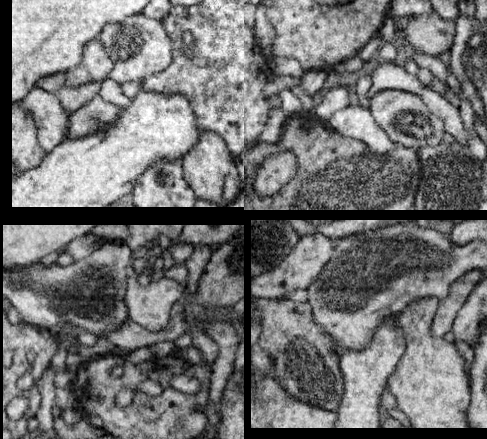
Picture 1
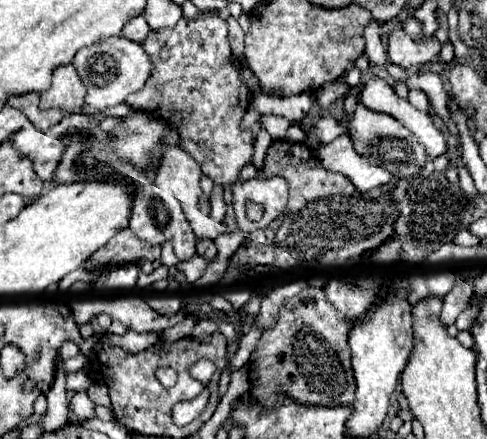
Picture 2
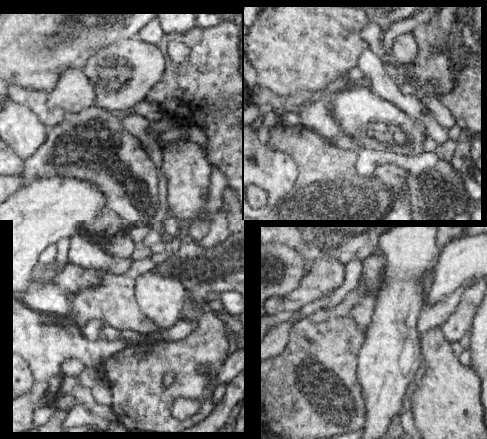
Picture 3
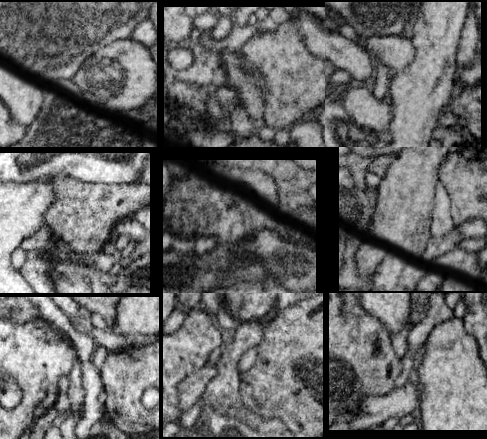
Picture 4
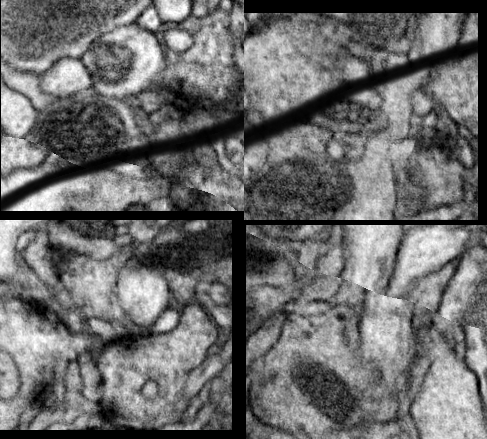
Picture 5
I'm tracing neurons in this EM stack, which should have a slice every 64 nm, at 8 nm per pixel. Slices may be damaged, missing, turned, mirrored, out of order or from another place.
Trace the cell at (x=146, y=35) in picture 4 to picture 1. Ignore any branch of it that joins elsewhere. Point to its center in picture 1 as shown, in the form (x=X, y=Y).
(x=160, y=5)

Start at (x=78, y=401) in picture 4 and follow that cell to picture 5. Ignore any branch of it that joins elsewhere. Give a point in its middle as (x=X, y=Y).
(x=73, y=381)

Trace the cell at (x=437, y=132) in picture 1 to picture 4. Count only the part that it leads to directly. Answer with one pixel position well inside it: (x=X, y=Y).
(x=354, y=126)

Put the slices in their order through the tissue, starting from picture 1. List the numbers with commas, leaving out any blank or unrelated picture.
1, 2, 3, 5, 4

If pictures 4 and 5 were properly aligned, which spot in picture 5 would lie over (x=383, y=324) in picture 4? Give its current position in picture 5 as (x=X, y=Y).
(x=384, y=352)

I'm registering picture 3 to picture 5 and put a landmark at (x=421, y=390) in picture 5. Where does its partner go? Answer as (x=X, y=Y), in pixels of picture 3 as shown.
(x=425, y=392)

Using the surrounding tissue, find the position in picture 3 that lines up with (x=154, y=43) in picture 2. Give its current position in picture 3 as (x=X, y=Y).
(x=165, y=46)

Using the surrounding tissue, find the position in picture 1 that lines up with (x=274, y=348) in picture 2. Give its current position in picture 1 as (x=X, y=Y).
(x=268, y=355)

